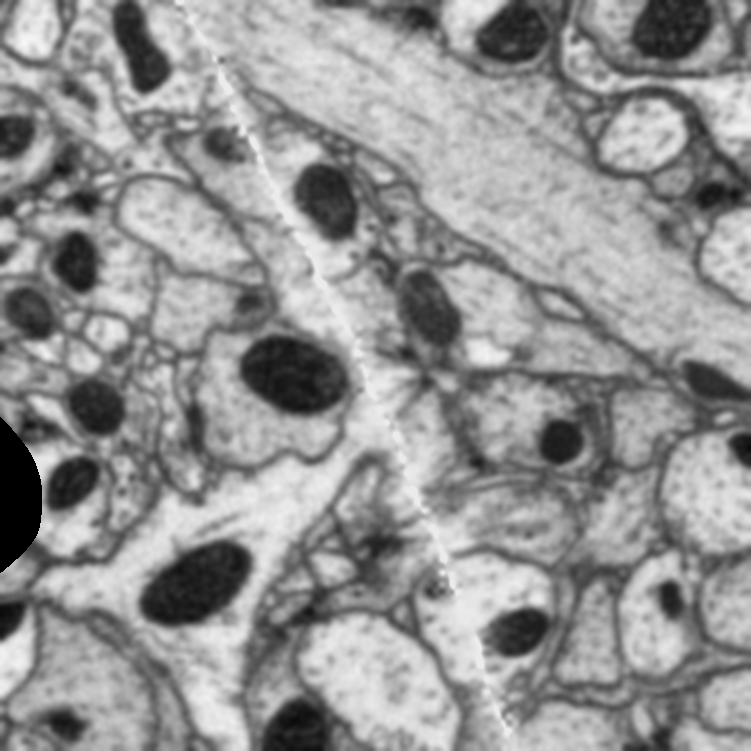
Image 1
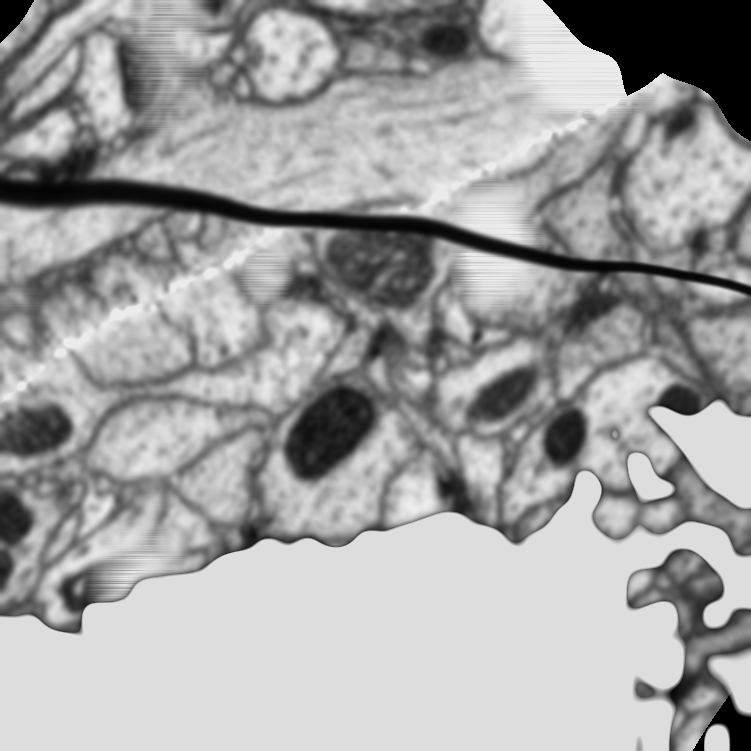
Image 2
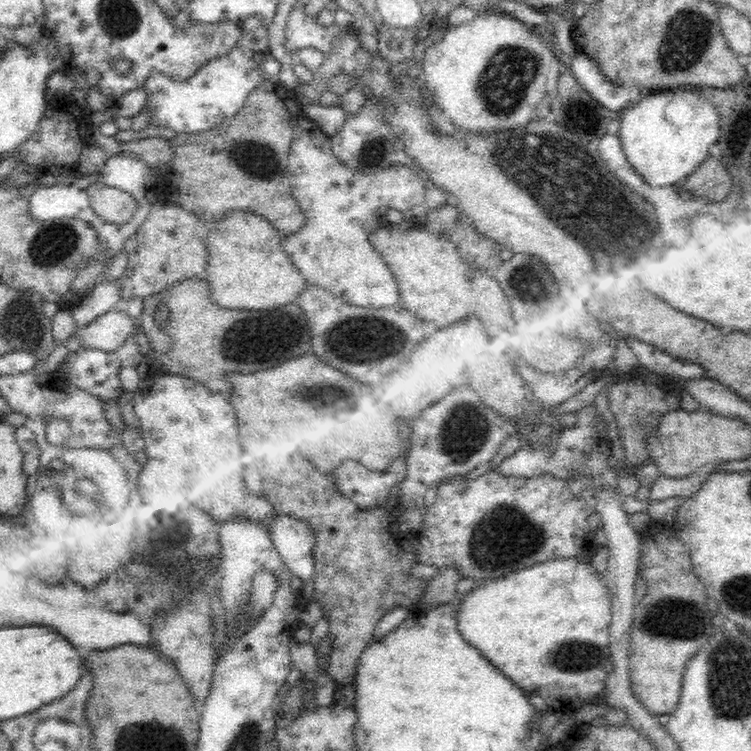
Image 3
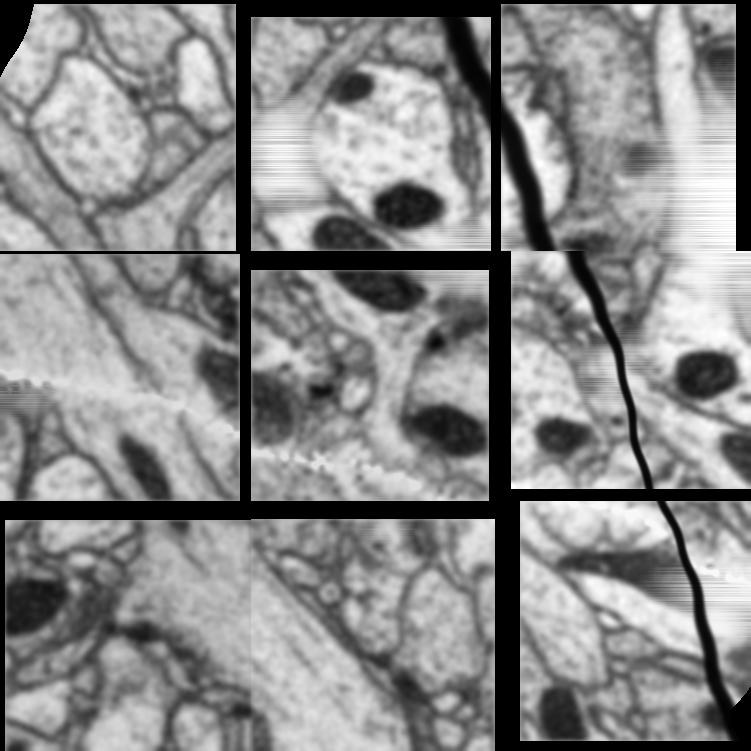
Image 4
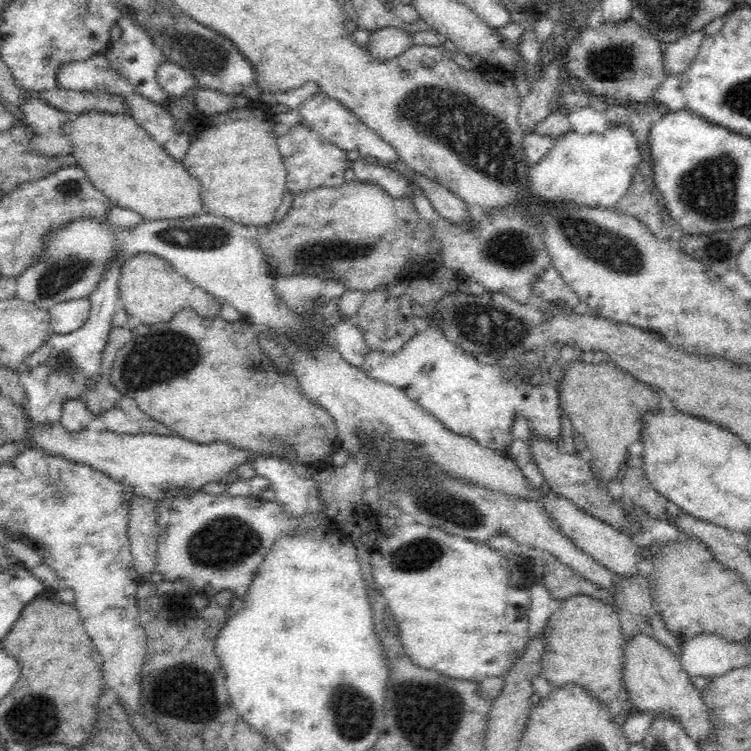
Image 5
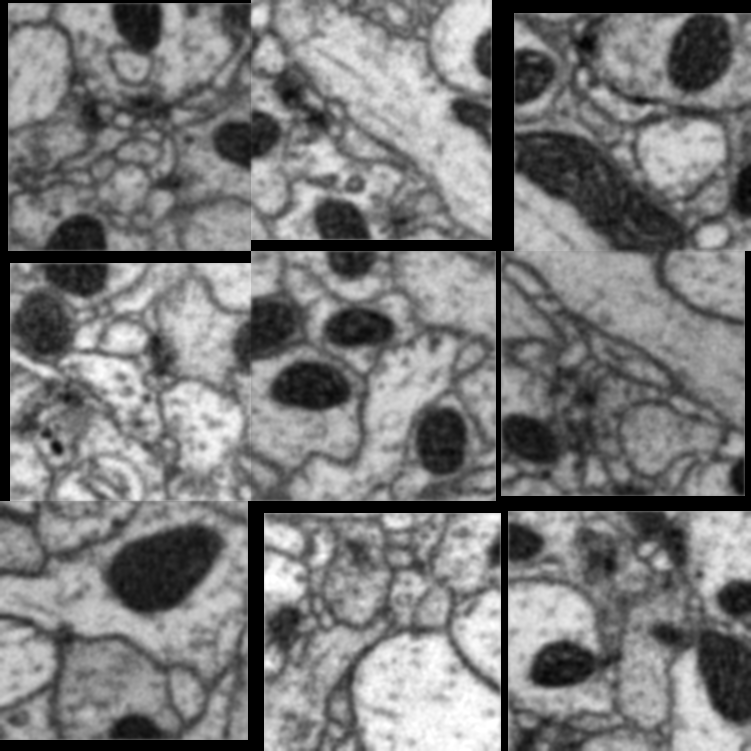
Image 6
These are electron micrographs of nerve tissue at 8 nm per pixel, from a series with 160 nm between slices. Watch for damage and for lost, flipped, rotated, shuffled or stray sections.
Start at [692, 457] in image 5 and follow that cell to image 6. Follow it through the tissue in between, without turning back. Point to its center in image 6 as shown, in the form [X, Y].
[739, 544]

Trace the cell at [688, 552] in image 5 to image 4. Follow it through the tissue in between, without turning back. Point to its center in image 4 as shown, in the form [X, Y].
[136, 26]

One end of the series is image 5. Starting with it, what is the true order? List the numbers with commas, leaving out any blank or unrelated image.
5, 4, 2, 1, 6, 3

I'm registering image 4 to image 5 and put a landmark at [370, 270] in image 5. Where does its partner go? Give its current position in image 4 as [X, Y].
[330, 488]

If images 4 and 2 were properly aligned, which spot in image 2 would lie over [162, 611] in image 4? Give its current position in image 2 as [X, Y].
[180, 127]

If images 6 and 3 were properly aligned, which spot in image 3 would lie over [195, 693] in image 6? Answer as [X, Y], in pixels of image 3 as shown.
[206, 701]

